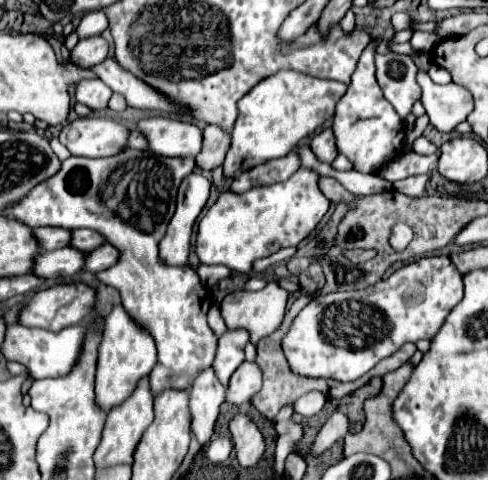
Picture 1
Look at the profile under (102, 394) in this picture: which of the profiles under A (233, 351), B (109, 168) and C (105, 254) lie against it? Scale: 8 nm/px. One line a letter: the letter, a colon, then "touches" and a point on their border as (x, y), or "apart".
A: apart
B: touches (147, 331)
C: apart

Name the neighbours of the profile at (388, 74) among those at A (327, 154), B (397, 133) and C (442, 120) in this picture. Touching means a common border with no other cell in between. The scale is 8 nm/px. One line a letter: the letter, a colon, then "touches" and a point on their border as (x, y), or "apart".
A: apart
B: touches (382, 91)
C: touches (418, 84)

